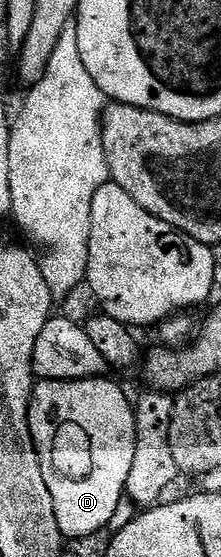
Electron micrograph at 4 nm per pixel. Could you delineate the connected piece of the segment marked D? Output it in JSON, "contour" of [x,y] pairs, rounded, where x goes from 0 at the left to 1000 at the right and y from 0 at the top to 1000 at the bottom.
{"contour":[[[475,675],[385,677],[357,684],[195,684],[158,689],[136,709],[136,779],[181,824],[181,838],[199,846],[199,867],[217,874],[217,889],[235,889],[235,910],[253,917],[253,939],[271,946],[285,966],[412,964],[421,966],[507,932],[543,896],[570,890],[579,846],[597,846],[597,824],[615,817],[615,759],[606,758],[606,727],[570,715],[570,706],[516,684],[475,684]]]}

